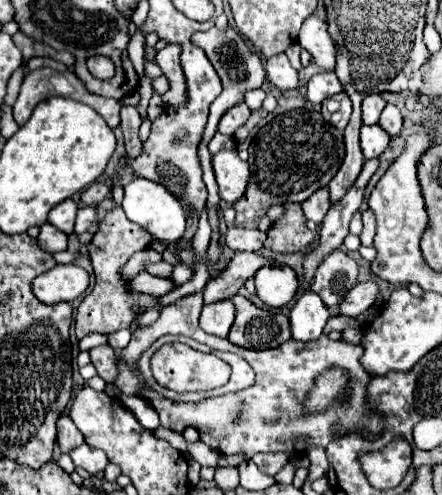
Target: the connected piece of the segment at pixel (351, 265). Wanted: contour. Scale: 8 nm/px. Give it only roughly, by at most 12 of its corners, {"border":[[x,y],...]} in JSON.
{"border":[[333,250],[311,290],[333,308],[357,282],[357,262]]}

